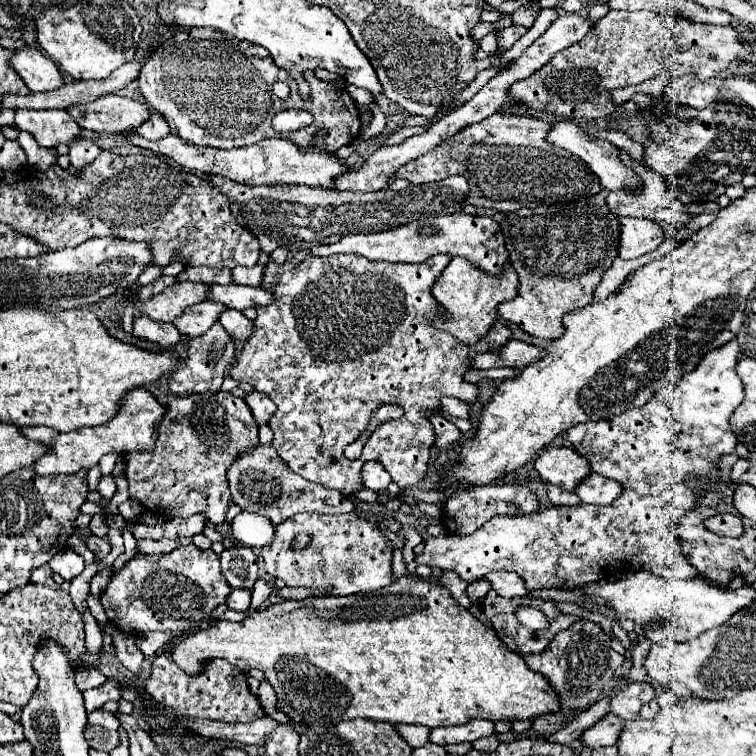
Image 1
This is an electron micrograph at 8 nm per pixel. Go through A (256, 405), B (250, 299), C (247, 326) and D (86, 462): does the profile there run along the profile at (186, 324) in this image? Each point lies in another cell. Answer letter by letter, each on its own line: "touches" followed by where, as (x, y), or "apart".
A: apart
B: touches (219, 302)
C: touches (221, 313)
D: apart

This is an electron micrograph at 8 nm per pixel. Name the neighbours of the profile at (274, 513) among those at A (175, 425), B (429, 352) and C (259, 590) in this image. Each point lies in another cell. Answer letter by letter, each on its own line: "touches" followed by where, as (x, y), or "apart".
A: touches (227, 481)
B: touches (304, 477)
C: apart

